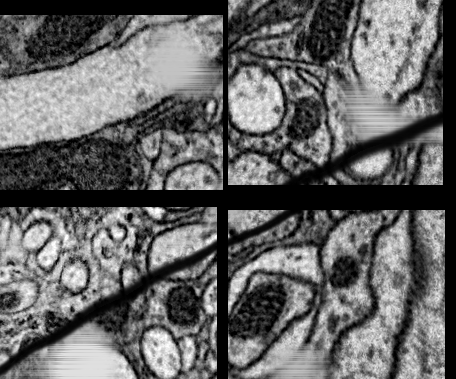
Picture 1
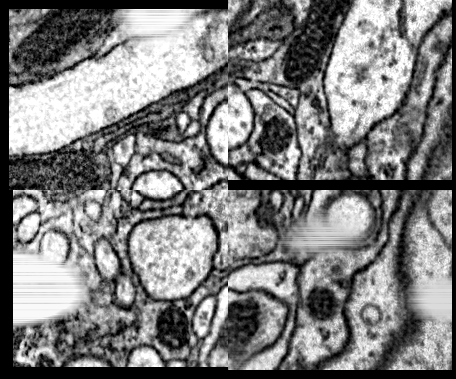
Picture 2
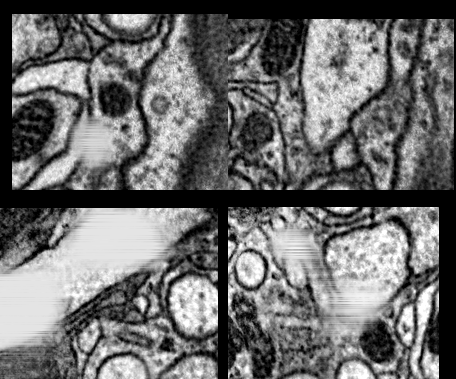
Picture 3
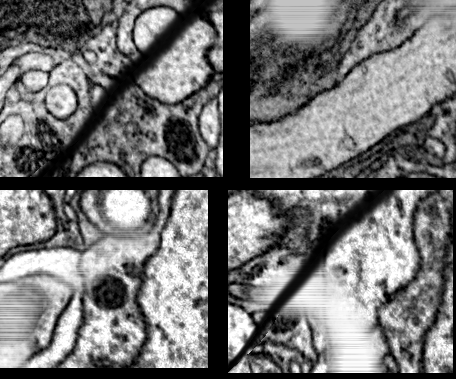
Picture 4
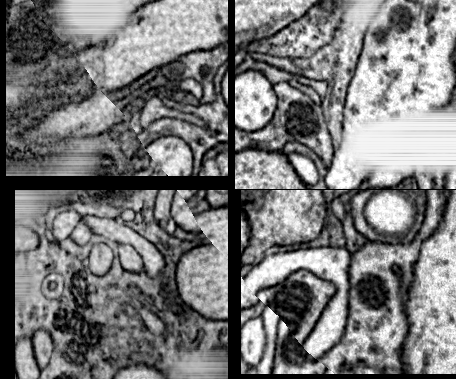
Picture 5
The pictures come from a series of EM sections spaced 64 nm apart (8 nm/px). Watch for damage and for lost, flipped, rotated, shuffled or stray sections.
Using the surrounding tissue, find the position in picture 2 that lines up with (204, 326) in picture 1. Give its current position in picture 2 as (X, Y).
(191, 346)

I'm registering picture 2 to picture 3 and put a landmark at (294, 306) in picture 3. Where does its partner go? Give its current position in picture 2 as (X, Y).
(96, 285)

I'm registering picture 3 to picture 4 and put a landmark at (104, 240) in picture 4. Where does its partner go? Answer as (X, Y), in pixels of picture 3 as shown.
(111, 50)

